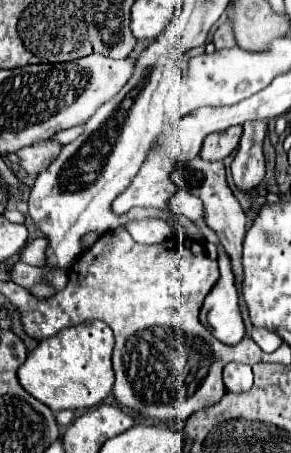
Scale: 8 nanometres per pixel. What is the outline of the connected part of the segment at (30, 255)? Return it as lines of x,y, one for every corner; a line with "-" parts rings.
34,239
28,245
24,245
24,249
20,251
20,261
26,265
42,267
44,265
44,251
46,251
46,239

